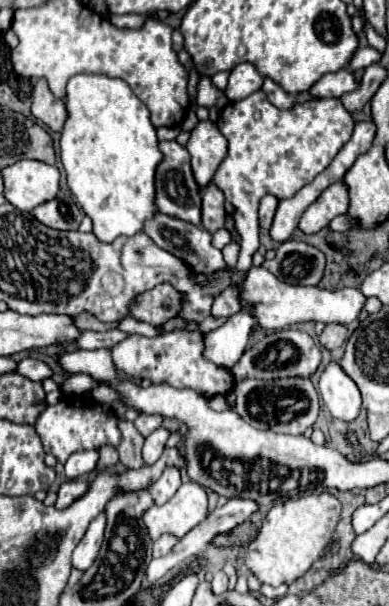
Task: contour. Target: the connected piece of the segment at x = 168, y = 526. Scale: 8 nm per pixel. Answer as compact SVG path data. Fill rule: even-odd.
M193 481L183 483L165 505L153 505L143 513L145 527L153 541L157 541L163 533L171 533L181 539L205 517L207 493L201 485L195 485Z

